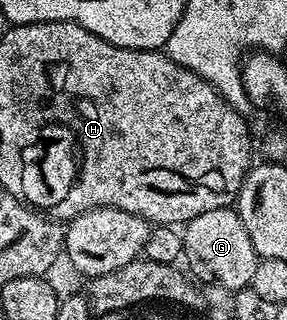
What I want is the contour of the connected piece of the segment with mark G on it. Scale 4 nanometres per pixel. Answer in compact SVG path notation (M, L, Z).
M236 209L212 210L195 216L184 223L183 237L184 261L189 261L188 269L202 283L222 285L230 292L249 286L251 276L255 276L259 259L255 244L251 244L251 236L247 236L247 228L243 228L243 220L238 216Z

